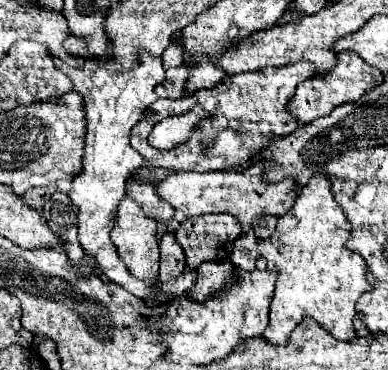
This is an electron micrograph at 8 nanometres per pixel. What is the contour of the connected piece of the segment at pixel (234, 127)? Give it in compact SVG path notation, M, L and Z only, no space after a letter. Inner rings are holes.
M292 63L286 67L266 67L264 71L258 73L242 73L236 77L228 77L226 83L216 85L216 89L202 89L200 93L188 95L188 97L171 100L167 98L159 98L148 109L148 113L142 117L142 121L132 129L130 133L130 143L132 147L144 157L148 167L162 167L168 171L222 171L222 169L232 169L240 163L250 161L262 147L268 145L270 137L280 137L280 135L290 135L292 131L298 129L298 123L294 117L290 117L290 113L286 111L286 103L290 101L290 97L294 95L298 83L306 81L314 77L314 65L312 63ZM190 105L204 105L204 109L208 109L208 121L204 121L204 125L196 125L196 129L192 131L192 137L184 143L178 145L176 149L152 149L152 145L148 145L148 133L152 131L152 125L156 125L156 121L167 118L169 116L182 115L186 113L186 109L190 109Z

